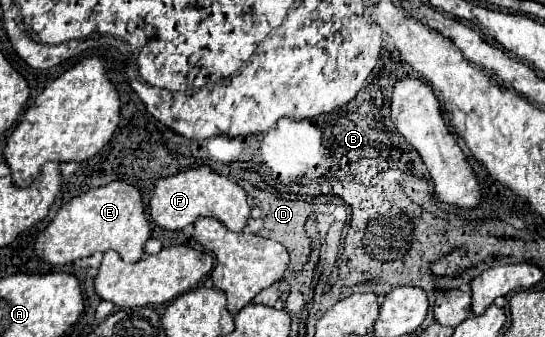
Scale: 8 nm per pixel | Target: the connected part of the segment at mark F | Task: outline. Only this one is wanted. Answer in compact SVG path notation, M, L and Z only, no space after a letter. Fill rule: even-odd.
M197 167L159 179L149 199L149 215L161 229L167 231L179 231L195 223L199 217L215 217L229 231L241 231L249 219L249 203L245 191L237 183L209 171L207 167Z

